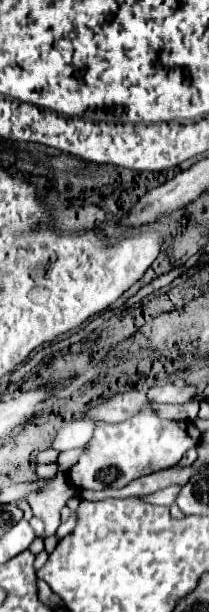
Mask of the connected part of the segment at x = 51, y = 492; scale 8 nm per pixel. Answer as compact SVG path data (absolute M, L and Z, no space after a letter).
M58 473L52 479L48 479L48 483L42 489L32 491L26 497L30 507L32 507L32 513L46 523L42 539L56 533L56 529L60 525L60 509L76 493L78 493L78 489L72 487L72 481L68 481L68 475Z

